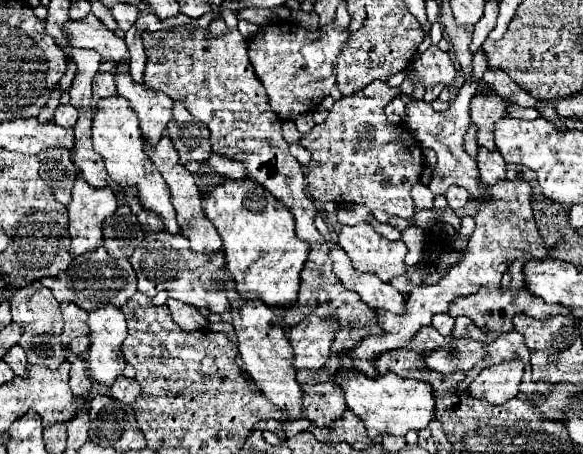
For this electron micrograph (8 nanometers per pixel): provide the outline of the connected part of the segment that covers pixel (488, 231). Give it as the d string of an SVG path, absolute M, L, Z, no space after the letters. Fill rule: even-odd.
M504 180L492 188L486 188L482 206L474 218L476 230L472 232L472 236L468 240L462 260L456 266L452 266L436 284L414 286L406 298L406 310L402 314L376 310L376 318L378 318L378 324L384 334L362 338L356 344L356 348L342 352L342 356L356 358L356 364L366 364L366 376L378 376L378 372L374 368L376 358L388 350L404 348L422 326L432 324L434 314L448 312L454 298L474 292L478 286L488 286L490 290L500 288L500 280L502 280L502 274L506 272L506 268L514 260L522 258L524 254L532 254L538 260L546 258L544 242L542 242L542 238L536 230L534 218L532 218L530 198L532 198L532 188L524 180Z

